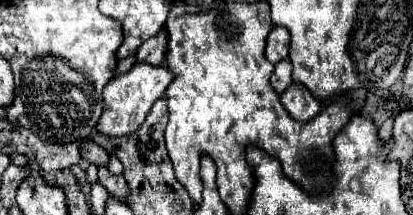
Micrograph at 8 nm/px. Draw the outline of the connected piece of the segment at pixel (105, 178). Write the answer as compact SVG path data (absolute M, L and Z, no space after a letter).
M98 167L98 181L108 189L108 193L110 193L112 197L124 197L124 195L128 193L124 177L122 177L122 175L118 175L118 177L112 175L112 173L108 171L108 167Z

